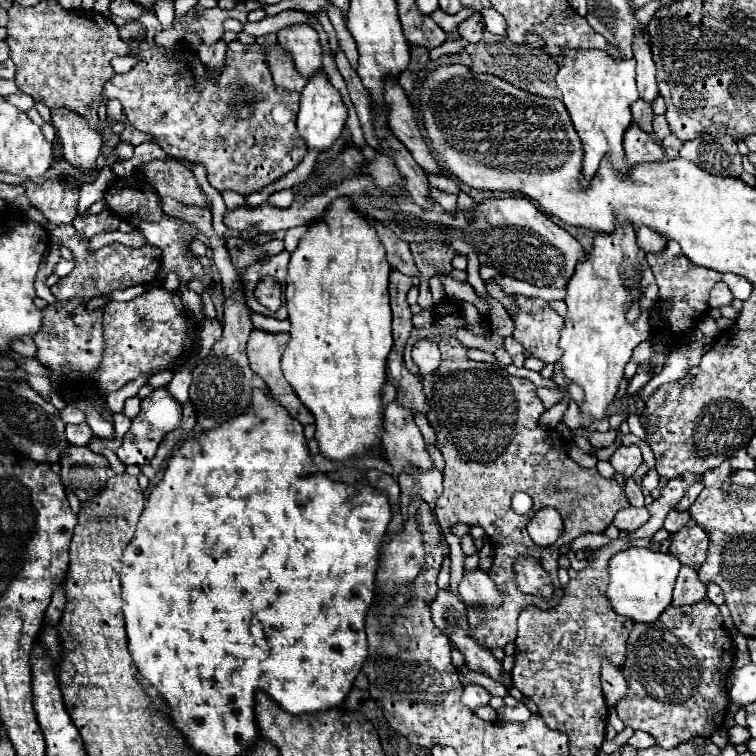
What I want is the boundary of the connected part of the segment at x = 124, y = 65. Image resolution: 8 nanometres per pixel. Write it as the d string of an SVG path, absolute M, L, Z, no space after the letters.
M135 56L115 57L111 63L115 73L122 74L132 69L139 60Z

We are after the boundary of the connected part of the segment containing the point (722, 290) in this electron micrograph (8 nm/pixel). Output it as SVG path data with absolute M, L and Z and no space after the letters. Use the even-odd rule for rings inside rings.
M720 281L720 283L716 283L714 287L712 287L712 291L710 291L710 307L724 307L724 305L730 305L730 301L732 301L734 297L732 297L732 293L730 293L730 289Z

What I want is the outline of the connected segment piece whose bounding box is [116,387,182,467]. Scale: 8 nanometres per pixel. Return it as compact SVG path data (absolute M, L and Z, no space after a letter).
M164 387L154 389L152 395L148 395L146 399L142 399L142 407L140 413L132 419L132 425L128 429L128 433L124 435L122 445L118 447L116 455L124 465L144 465L148 463L156 451L158 445L162 443L164 435L170 433L172 429L178 429L182 425L182 405L178 401L174 401L174 397L170 397L170 393L166 393Z

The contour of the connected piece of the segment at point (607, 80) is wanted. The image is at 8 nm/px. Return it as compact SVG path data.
M568 49L564 53L564 63L556 73L556 85L562 91L562 101L570 111L570 119L578 131L578 137L582 139L582 187L586 187L588 181L594 177L604 155L610 155L616 169L626 171L622 135L632 123L630 105L640 97L636 89L634 67L634 59L612 59L606 51L600 49Z

